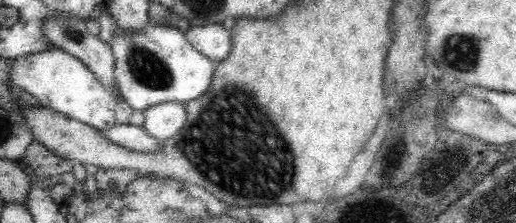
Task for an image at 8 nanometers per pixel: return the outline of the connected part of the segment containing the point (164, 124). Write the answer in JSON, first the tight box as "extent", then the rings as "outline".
{"extent":[142,103,187,142],"outline":[[[163,103],[142,111],[143,129],[149,137],[161,142],[175,136],[183,128],[187,115],[184,104]]]}

